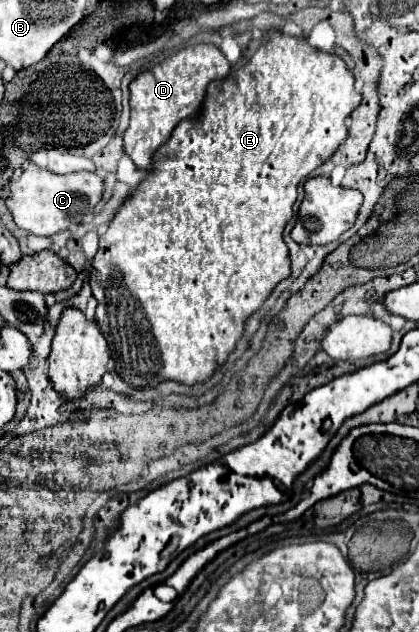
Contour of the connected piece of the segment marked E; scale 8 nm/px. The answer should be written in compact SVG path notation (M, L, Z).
M268 31L262 41L252 39L248 49L242 53L240 61L232 67L226 81L212 83L208 87L200 119L182 121L172 137L156 151L152 173L136 187L130 201L124 203L108 223L108 229L100 237L100 249L92 261L90 287L98 301L96 307L96 323L102 335L108 341L110 357L114 363L114 371L134 389L150 389L160 385L162 381L178 381L184 385L204 383L208 381L220 365L226 363L228 355L234 351L236 343L244 335L246 319L256 313L264 301L270 297L272 289L290 277L290 253L282 239L286 223L292 219L292 207L296 203L298 183L308 177L314 169L318 169L324 161L328 161L342 139L346 137L346 119L348 113L360 103L360 93L354 89L354 75L346 69L344 61L332 53L320 53L310 47L306 39L290 37L280 31Z

